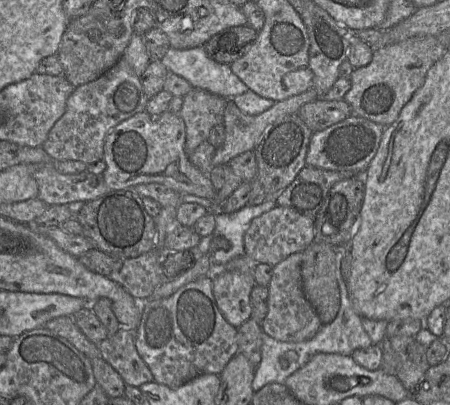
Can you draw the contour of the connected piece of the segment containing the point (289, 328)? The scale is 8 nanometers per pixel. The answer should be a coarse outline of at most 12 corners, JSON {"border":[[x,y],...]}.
{"border":[[303,253],[276,264],[262,331],[313,338],[322,323],[302,287]]}

